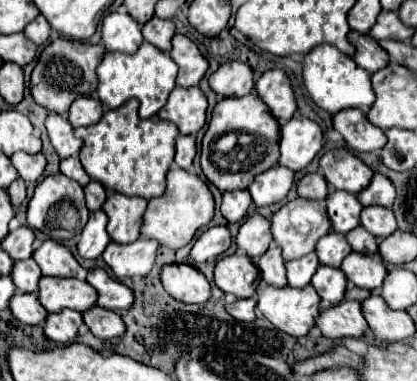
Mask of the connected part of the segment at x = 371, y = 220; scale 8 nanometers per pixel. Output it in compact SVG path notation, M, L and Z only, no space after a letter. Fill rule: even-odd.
M363 207L361 225L375 237L385 239L397 231L397 221L391 209L387 207Z

